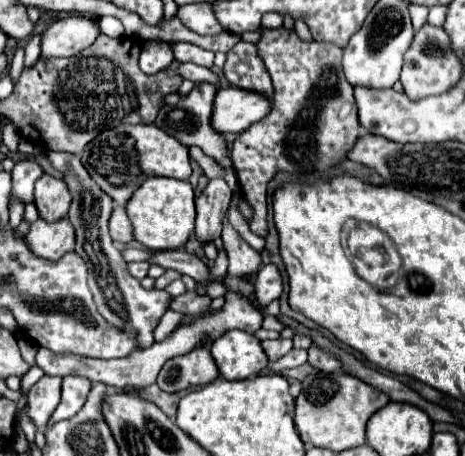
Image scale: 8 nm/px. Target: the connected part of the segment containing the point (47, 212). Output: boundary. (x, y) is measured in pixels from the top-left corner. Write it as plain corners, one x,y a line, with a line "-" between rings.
42,175
34,189
34,205
40,213
40,219
54,223
54,219
64,219
68,215
72,195
62,179

